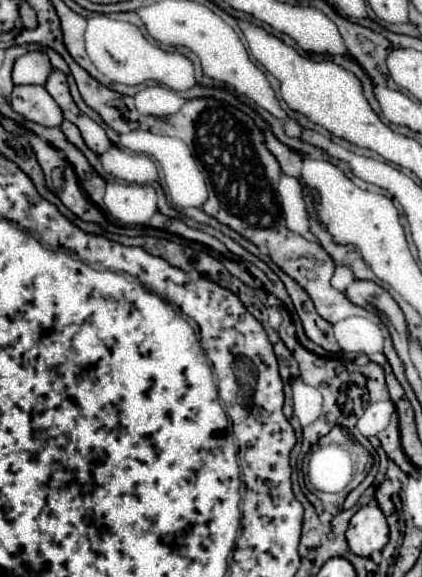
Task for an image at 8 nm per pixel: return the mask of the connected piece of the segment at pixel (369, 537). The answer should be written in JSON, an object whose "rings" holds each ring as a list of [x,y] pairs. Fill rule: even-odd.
{"rings":[[[369,503],[351,517],[347,541],[349,549],[361,557],[369,557],[373,551],[381,551],[385,547],[389,541],[389,525],[379,505]]]}

